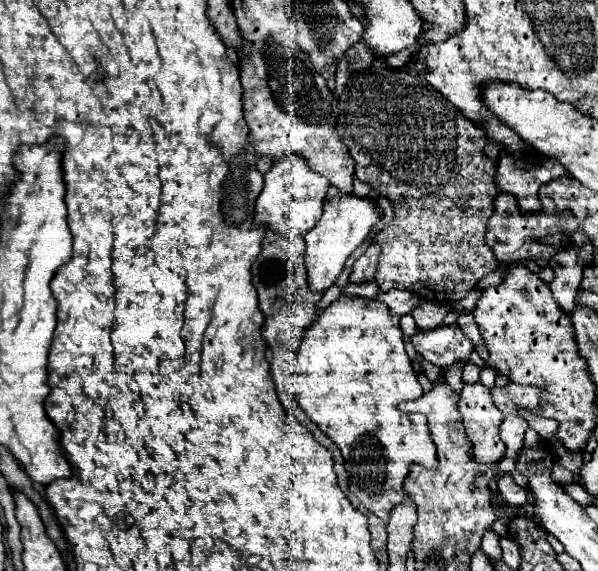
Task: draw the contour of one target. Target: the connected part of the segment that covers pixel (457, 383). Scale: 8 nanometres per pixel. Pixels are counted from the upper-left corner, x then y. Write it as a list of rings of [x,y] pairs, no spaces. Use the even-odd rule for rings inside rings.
[[[456,362],[454,366],[448,366],[448,370],[446,370],[446,380],[456,392],[460,392],[460,388],[462,388],[462,370],[464,370],[462,362]]]

